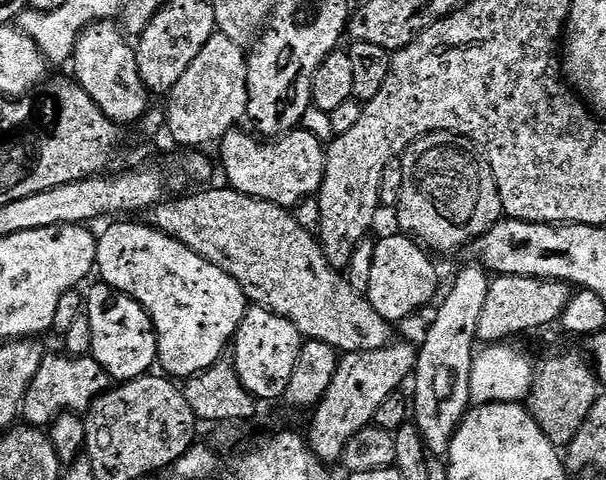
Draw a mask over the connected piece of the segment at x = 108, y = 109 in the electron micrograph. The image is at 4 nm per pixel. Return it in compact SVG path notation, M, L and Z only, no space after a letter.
M98 21L86 27L78 37L71 58L76 82L99 103L104 115L118 125L140 122L149 109L149 100L151 100L138 71L136 50L127 42L129 42L128 38L116 22Z

